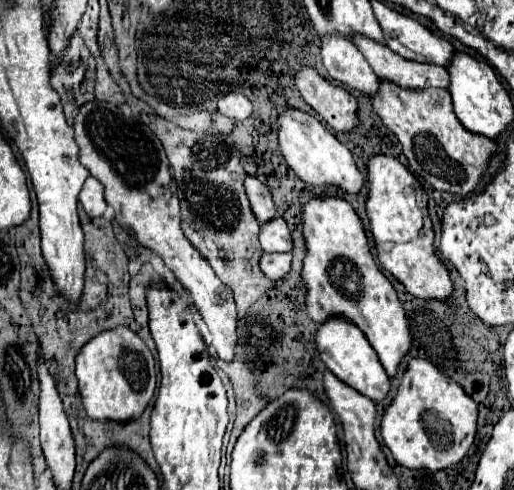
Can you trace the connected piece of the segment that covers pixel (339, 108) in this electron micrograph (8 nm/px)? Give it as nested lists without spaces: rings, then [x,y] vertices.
[[[302,67],[298,71],[296,87],[304,101],[334,133],[350,133],[358,127],[358,103],[344,87],[322,79],[312,67]]]

